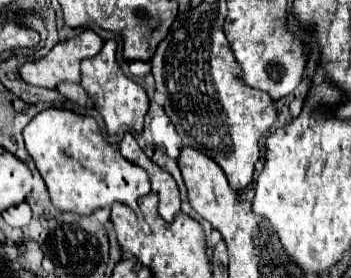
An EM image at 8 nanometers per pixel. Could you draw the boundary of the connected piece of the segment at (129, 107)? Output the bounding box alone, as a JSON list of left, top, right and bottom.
[82,39,148,135]

